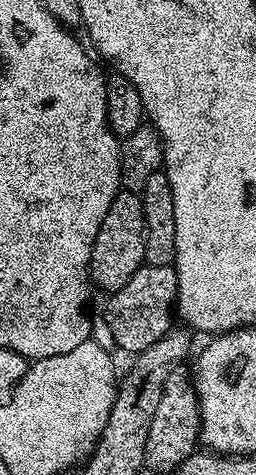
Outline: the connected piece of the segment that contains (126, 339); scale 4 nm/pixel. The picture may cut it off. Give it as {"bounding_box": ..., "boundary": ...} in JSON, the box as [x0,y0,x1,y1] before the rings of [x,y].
{"bounding_box":[104,264,178,355],"boundary":[[[143,264],[118,292],[107,298],[108,306],[104,309],[104,321],[108,324],[108,333],[112,341],[129,355],[146,351],[174,325],[174,306],[178,279],[172,265]]]}

